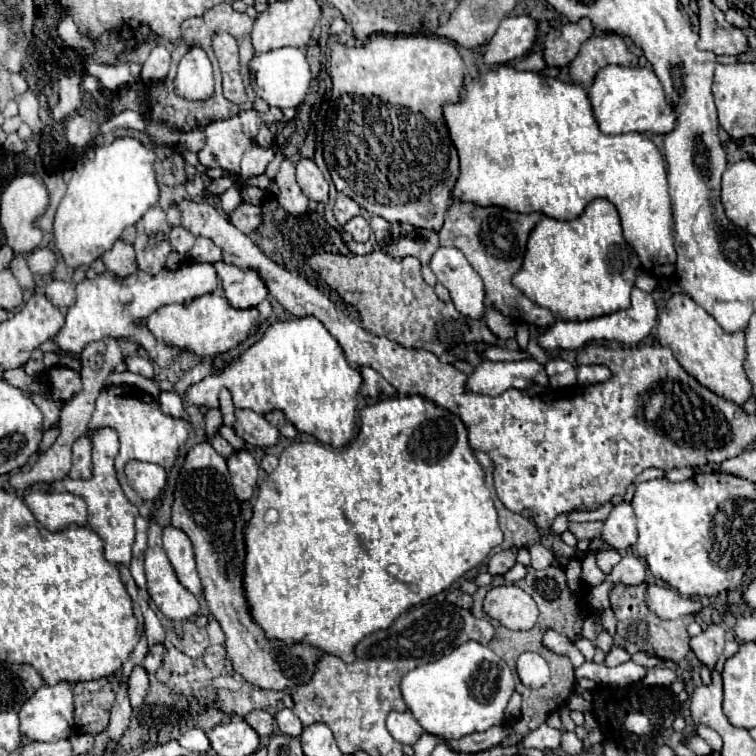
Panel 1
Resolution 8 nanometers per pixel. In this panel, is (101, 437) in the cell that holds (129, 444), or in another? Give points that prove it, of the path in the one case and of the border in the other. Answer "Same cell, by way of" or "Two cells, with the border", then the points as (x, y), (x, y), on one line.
Two cells, with the border (88, 432), (94, 431), (94, 428), (101, 427), (112, 427), (118, 431), (120, 447), (119, 454), (115, 459), (115, 469), (121, 488), (128, 499)

